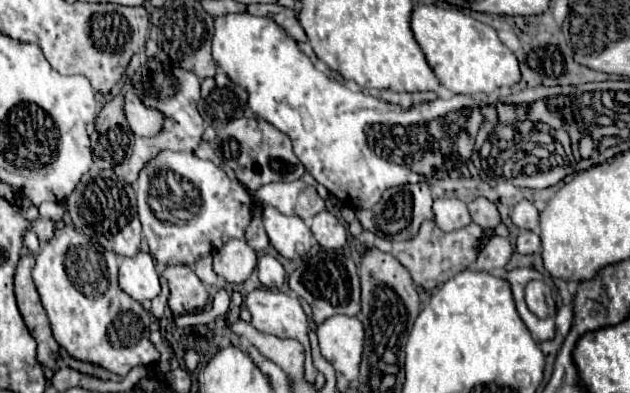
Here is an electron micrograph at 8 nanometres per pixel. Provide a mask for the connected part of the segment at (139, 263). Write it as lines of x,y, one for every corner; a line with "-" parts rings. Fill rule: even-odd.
138,252
132,258
124,258
120,264
120,288
142,304
160,294
160,278
150,254

